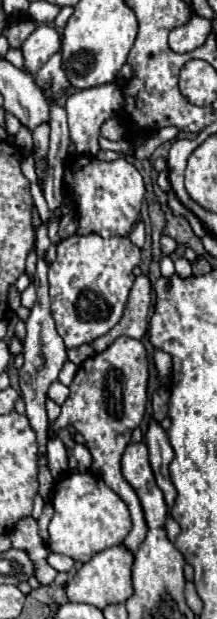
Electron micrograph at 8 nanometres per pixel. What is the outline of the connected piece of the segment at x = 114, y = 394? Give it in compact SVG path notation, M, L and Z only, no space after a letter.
M119 336L105 352L99 352L91 358L87 358L81 366L79 372L69 386L71 394L61 406L61 416L59 420L51 424L49 436L56 436L59 429L67 428L73 424L77 432L83 434L85 444L89 452L93 454L93 466L91 470L111 486L129 506L131 520L133 520L133 530L131 534L123 540L123 544L129 550L137 550L141 542L145 540L147 534L147 522L143 516L141 502L135 494L135 490L125 482L121 476L121 456L131 442L131 432L141 424L145 416L145 406L147 406L147 352L145 346L129 336Z

